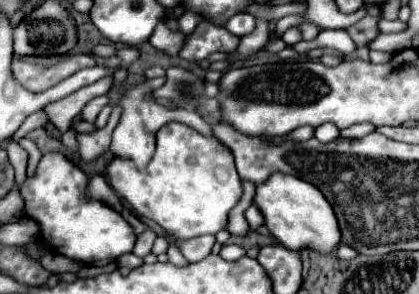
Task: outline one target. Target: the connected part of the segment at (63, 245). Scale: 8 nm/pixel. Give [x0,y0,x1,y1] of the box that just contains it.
[19,153,135,265]

